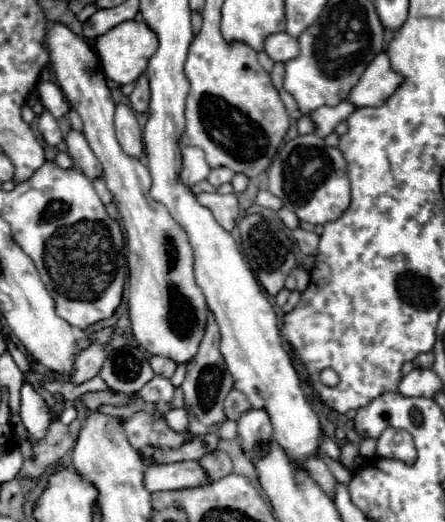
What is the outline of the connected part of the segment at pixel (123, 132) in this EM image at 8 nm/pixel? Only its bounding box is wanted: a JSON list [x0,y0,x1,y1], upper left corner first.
[115,104,143,158]

